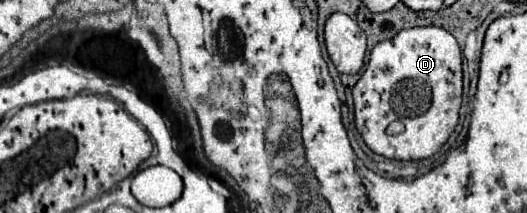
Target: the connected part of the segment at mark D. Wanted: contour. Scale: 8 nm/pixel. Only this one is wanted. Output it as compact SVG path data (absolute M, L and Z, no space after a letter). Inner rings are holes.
M436 26L400 30L394 38L378 42L370 52L370 62L352 88L354 98L354 124L362 134L366 146L392 160L424 160L436 154L458 124L458 112L462 104L462 52L456 38ZM402 120L406 130L396 136L388 136L386 128L390 122Z

